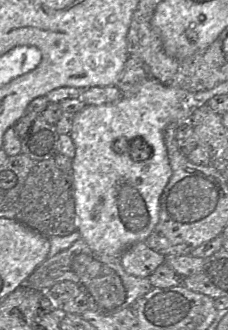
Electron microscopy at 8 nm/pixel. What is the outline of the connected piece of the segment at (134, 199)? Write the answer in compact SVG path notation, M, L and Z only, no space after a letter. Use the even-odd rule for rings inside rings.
M148 77L136 90L123 95L115 102L86 105L81 111L75 113L69 135L75 145L72 169L77 231L92 250L112 257L121 257L133 244L145 241L156 226L159 219L160 196L172 175L164 131L171 122L179 126L189 122L191 112L189 111L189 99L186 97L190 93ZM120 138L129 141L130 149L133 139L142 138L151 148L151 155L143 161L136 160L134 154L141 156L138 146L134 152L132 150L116 152L114 144Z

